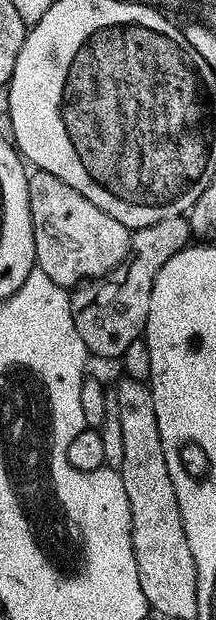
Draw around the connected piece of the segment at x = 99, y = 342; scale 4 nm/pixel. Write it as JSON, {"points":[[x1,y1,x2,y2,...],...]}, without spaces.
{"points":[[185,216,139,227,131,234,129,253,120,265,99,279,81,284,71,294,73,323,93,358,117,360,130,343,143,336,156,274,169,257,185,248,191,239,190,222]]}

